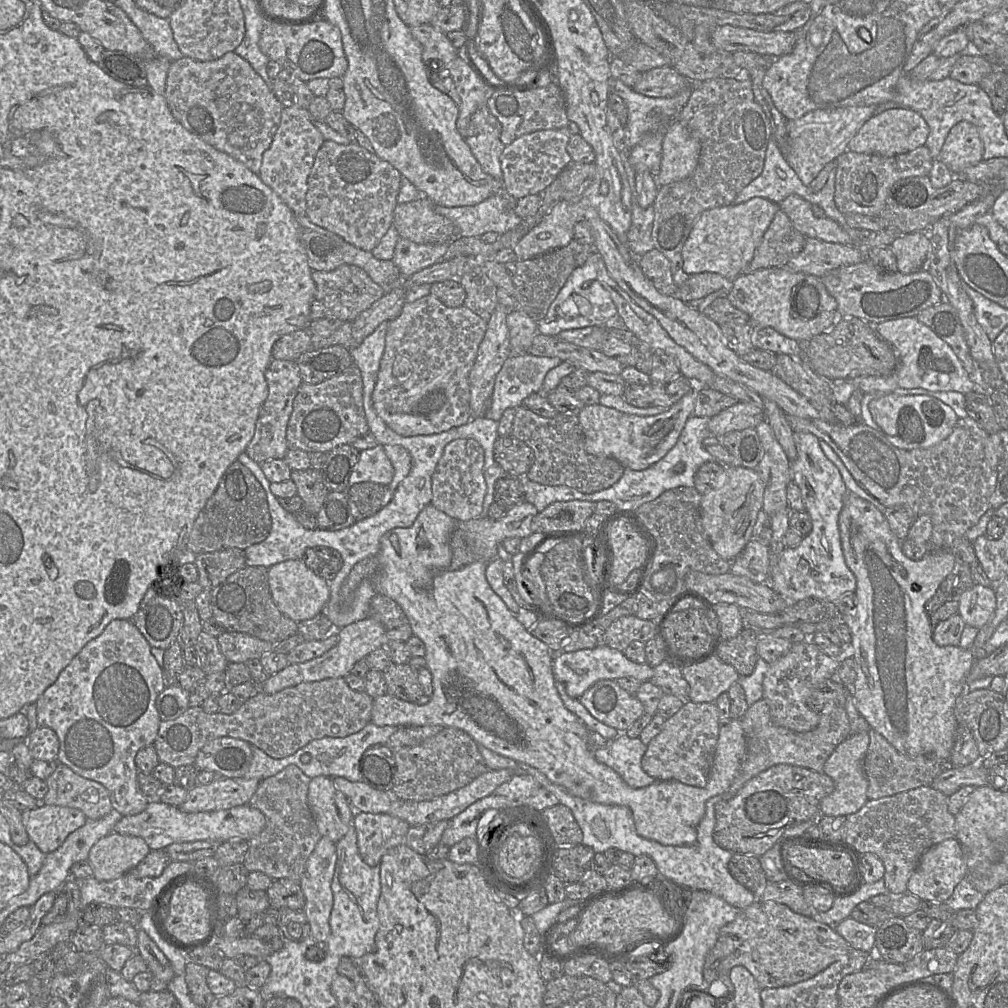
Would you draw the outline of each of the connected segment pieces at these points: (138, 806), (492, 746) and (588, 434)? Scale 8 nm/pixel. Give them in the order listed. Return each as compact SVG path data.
M128 619L112 620L103 632L96 638L90 640L71 660L71 662L61 671L57 680L49 686L36 701L37 724L39 727L49 727L55 731L59 740L59 751L57 762L68 766L76 774L102 784L109 792L109 797L113 810L118 811L122 816L136 815L144 811L149 803L147 798L139 789L137 783L138 769L135 765L137 752L154 744L157 737L159 724L161 722L157 709L156 698L165 689L167 682L162 669L154 656L151 654L151 646L138 630L138 628Z
M428 504L417 516L414 524L409 528L394 528L386 532L380 540L380 550L378 553L378 570L374 574L374 587L376 594L383 594L390 597L404 611L408 618L410 626L412 628L414 636L420 638L425 644L426 653L425 660L427 667L432 674L432 685L433 693L430 701L425 705L418 705L416 703L409 703L398 699L394 696L384 694L378 698L375 698L371 710L370 722L377 726L395 726L395 727L406 727L406 726L429 726L436 725L443 728L458 728L465 731L470 735L477 744L481 744L486 748L509 757L515 761L525 763L531 767L536 768L543 773L552 783L564 787L570 794L586 799L592 802L609 805L623 805L632 811L634 824L637 833L650 840L654 840L662 845L670 846L685 846L693 845L697 840L696 828L705 814L706 801L716 795L725 793L731 786L734 777L740 767L742 759L746 752L746 740L744 731L741 726L739 719L731 719L728 723L721 725L719 730L719 737L714 753L712 767L708 775L708 781L705 787L695 787L683 784L677 780L656 780L655 783L643 787L643 788L632 788L630 787L621 776L615 772L609 766L598 762L593 755L593 748L589 745L589 730L582 720L569 711L563 704L560 695L555 686L555 677L552 669L552 650L541 640L537 639L531 630L527 630L515 617L504 601L493 591L486 579L486 567L489 562L477 561L472 564L465 566L459 570L449 570L448 567L452 558L452 550L450 541L454 531L458 527L458 522L444 512L438 510L433 504Z
M694 389L655 416L629 415L600 404L585 406L579 412L578 420L585 438L586 452L614 458L624 468L644 470L663 458L676 444L686 421L693 415L695 398Z

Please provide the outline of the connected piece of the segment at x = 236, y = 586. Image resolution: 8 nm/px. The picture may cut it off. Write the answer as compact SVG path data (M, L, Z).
M245 566L228 576L211 589L210 606L214 620L228 632L246 633L272 644L298 634L298 622L284 615L273 601L264 566Z

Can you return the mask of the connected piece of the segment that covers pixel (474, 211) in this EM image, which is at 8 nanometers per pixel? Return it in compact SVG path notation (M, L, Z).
M501 186L501 191L476 205L461 207L435 205L434 211L449 219L456 226L458 237L479 237L486 232L496 232L502 235L523 221L514 211L516 201L513 197L509 197Z

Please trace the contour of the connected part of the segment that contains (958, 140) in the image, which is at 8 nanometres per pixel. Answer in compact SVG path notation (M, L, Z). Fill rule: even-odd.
M961 121L950 129L939 159L957 177L966 168L980 163L983 154L984 146L976 126L968 121Z

